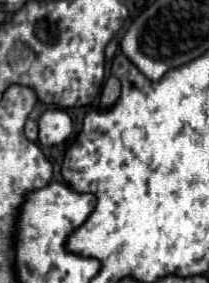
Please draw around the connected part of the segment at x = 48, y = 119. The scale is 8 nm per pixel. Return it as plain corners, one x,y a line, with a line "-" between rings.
51,108
45,110
41,120
41,138
39,142
43,146
55,146
55,144
63,144
65,140
69,140
73,136
73,122
69,118
67,112
59,110
59,108

